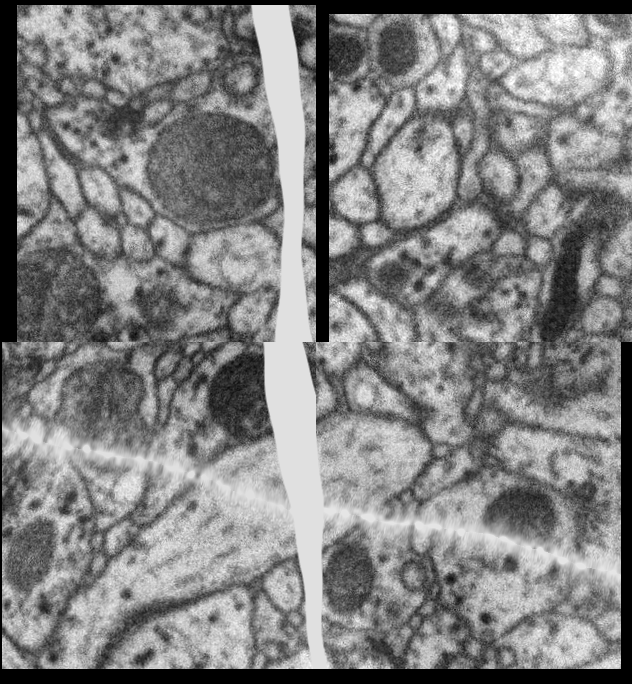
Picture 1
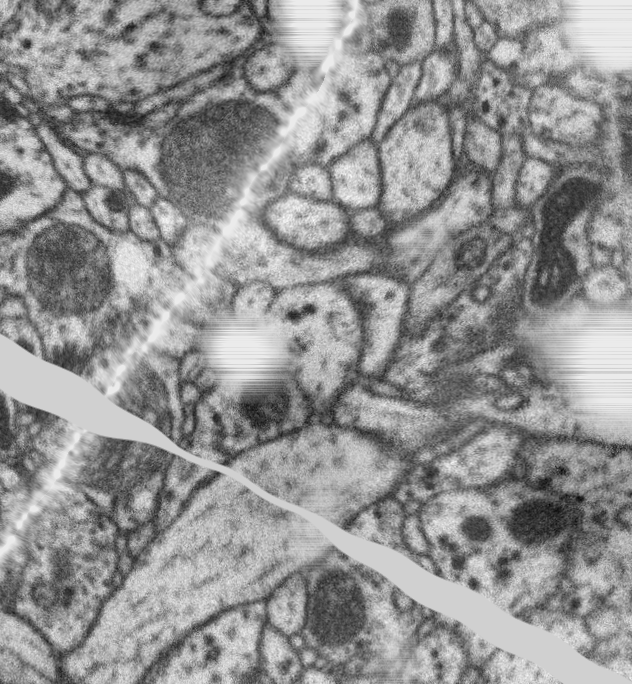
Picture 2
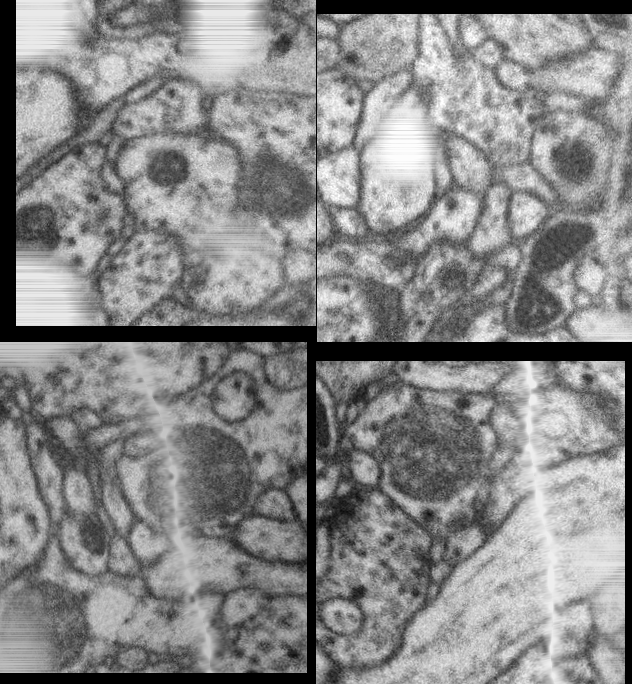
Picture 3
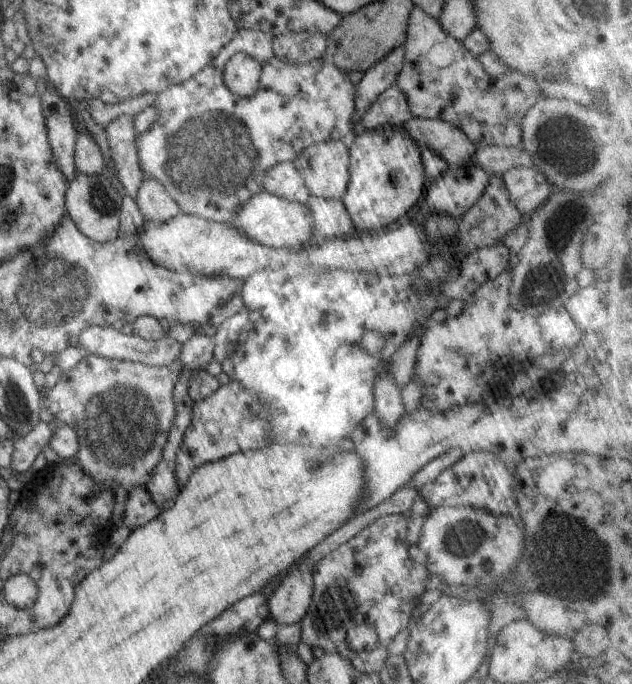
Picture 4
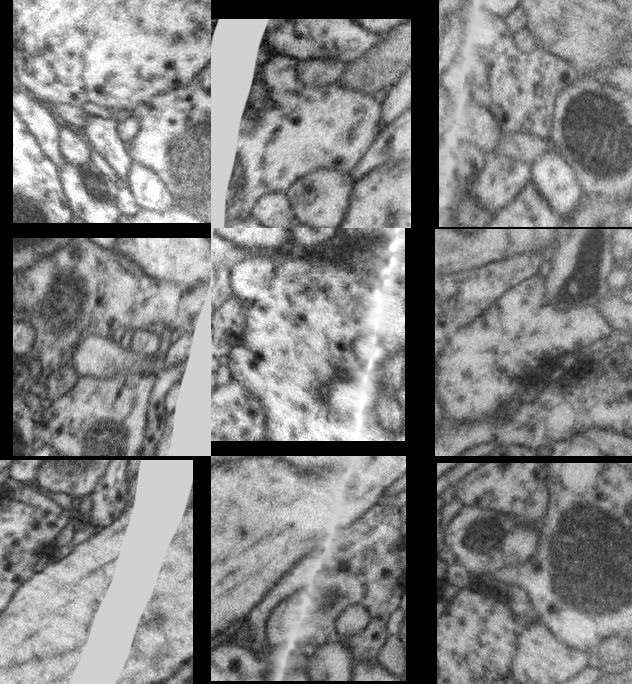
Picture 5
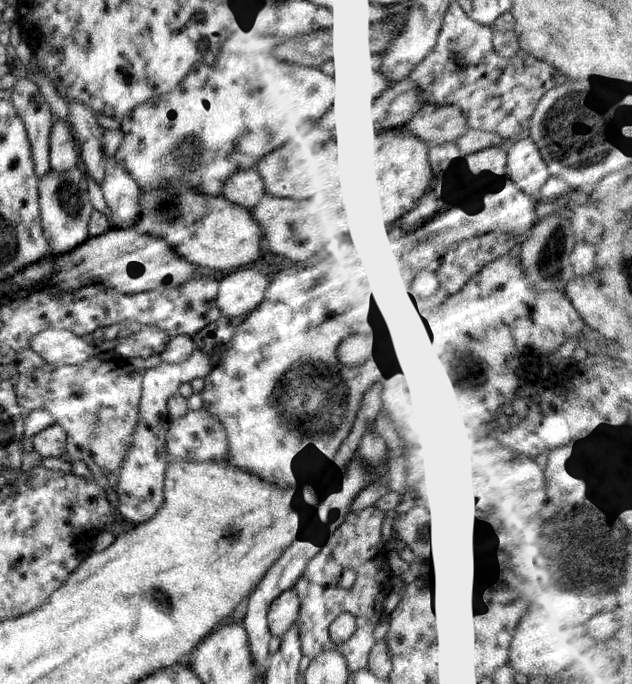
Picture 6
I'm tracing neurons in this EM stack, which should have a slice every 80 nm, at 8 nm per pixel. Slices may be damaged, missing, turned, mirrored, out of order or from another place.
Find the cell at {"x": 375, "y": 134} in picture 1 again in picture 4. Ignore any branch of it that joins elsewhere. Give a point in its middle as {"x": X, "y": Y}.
{"x": 376, "y": 79}

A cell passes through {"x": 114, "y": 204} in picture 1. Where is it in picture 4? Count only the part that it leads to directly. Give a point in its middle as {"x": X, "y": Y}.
{"x": 88, "y": 158}

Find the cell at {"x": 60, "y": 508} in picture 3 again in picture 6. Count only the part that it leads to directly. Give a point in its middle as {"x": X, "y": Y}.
{"x": 39, "y": 120}

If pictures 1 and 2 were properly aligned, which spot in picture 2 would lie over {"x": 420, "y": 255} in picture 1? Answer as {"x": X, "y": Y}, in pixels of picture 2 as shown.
{"x": 421, "y": 242}

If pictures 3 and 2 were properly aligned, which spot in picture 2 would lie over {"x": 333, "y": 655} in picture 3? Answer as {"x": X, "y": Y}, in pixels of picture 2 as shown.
{"x": 40, "y": 631}

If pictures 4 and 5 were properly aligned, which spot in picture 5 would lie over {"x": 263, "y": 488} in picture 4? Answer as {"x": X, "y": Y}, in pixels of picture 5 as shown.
{"x": 273, "y": 500}

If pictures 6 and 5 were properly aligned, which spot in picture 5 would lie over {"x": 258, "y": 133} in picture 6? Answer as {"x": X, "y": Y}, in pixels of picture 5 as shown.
{"x": 288, "y": 154}

